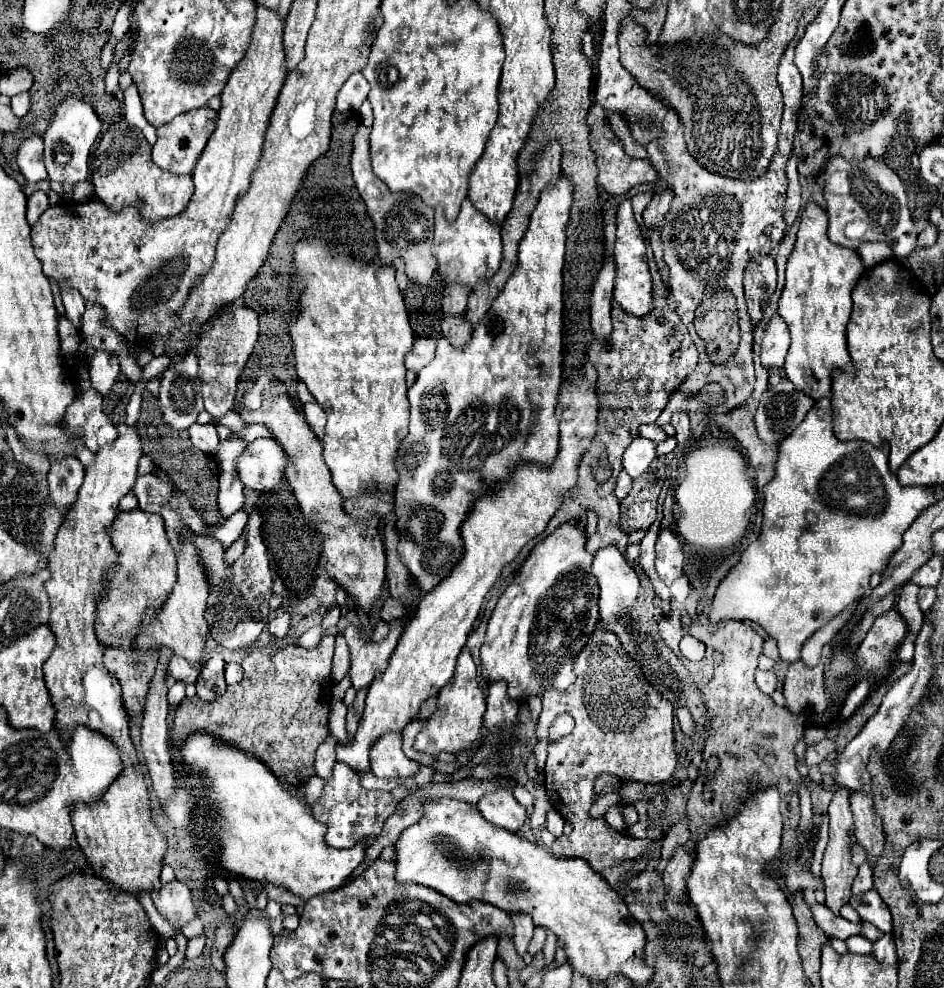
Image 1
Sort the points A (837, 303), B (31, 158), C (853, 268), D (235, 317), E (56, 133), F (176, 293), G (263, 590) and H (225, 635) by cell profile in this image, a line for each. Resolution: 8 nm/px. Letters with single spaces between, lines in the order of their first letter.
A C
B
D
E
F
G H

